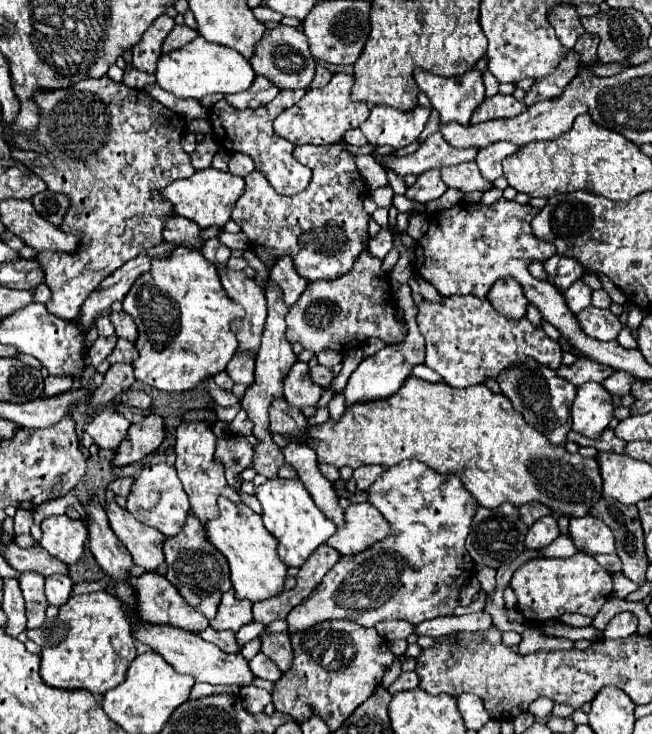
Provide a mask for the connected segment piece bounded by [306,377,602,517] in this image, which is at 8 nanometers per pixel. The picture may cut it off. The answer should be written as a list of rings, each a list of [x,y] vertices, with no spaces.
[[[408,377],[390,399],[374,403],[374,407],[346,407],[346,413],[338,423],[328,419],[324,425],[310,427],[306,443],[316,449],[318,463],[330,463],[338,469],[344,465],[352,469],[362,465],[382,465],[388,469],[404,459],[418,459],[438,473],[458,475],[464,487],[486,509],[498,509],[502,503],[520,507],[538,501],[552,509],[552,513],[584,517],[602,497],[602,477],[594,457],[584,459],[578,453],[570,455],[564,445],[552,445],[540,435],[540,431],[524,423],[522,413],[512,407],[506,395],[494,393],[486,385],[454,389],[448,383],[428,383],[418,377]]]

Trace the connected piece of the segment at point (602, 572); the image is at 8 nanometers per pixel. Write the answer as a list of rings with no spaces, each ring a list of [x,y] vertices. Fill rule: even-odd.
[[[576,553],[568,559],[538,557],[526,561],[514,571],[510,587],[514,589],[518,599],[518,613],[522,613],[528,623],[542,625],[550,619],[558,619],[564,613],[594,617],[612,593],[612,575],[602,565],[598,565],[592,555],[586,553]]]

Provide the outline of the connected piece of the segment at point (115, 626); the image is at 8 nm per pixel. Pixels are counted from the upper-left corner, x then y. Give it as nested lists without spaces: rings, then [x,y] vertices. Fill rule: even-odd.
[[[108,591],[72,595],[60,607],[56,619],[46,619],[40,629],[28,631],[28,639],[42,647],[40,675],[50,687],[88,689],[94,695],[104,695],[122,683],[126,667],[136,657],[132,627],[122,601]]]

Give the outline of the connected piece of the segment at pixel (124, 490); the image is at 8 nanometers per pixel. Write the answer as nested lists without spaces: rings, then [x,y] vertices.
[[[118,479],[114,483],[110,483],[110,489],[116,493],[116,495],[124,495],[128,497],[130,495],[130,487],[132,487],[134,479]]]

